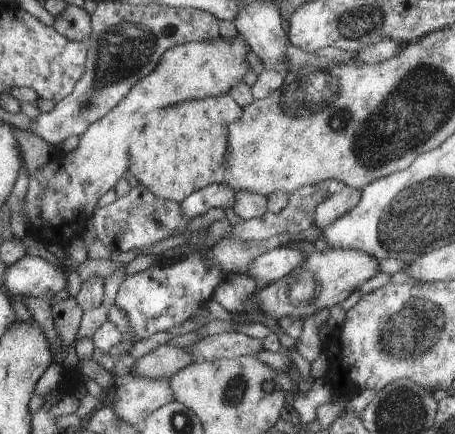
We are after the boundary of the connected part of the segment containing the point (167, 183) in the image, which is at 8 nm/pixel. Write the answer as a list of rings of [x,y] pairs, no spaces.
[[[227,93],[198,100],[185,100],[154,115],[129,149],[129,173],[155,197],[181,203],[194,191],[209,184],[221,184],[228,167],[228,123],[241,117],[243,108]]]

